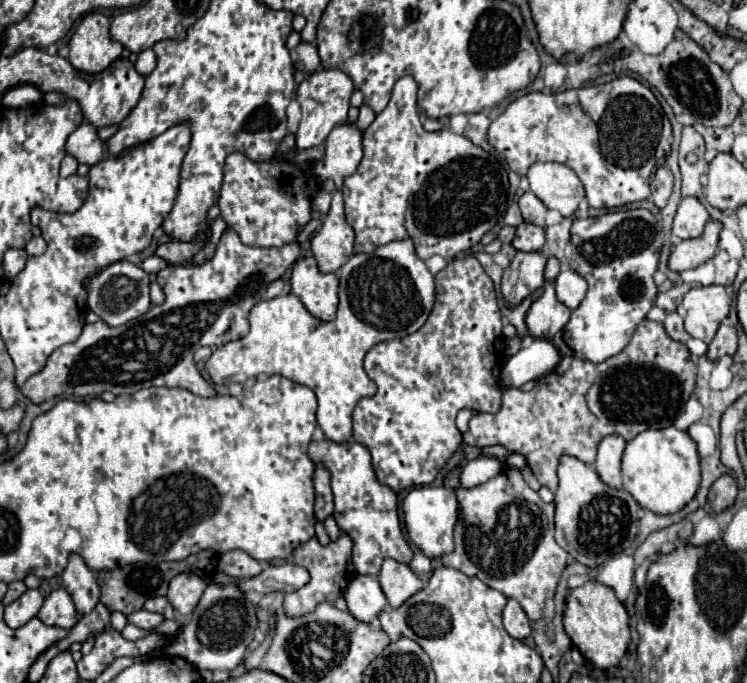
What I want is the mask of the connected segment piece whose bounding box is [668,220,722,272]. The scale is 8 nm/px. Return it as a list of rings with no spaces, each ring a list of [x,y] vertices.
[[[710,220],[698,238],[678,240],[672,248],[672,254],[668,258],[668,268],[672,272],[684,272],[690,268],[696,268],[710,258],[714,258],[718,250],[718,234],[720,234],[720,222]]]

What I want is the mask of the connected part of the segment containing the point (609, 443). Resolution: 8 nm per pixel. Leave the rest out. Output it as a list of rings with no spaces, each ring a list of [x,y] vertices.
[[[606,436],[600,446],[598,446],[598,458],[594,462],[594,470],[602,478],[606,486],[612,488],[622,488],[622,478],[620,478],[620,460],[624,452],[626,440],[622,436]]]

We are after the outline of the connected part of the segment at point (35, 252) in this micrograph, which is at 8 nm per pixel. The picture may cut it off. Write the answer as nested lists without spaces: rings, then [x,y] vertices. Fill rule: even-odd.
[[[36,236],[36,238],[32,238],[32,240],[26,244],[24,250],[28,252],[28,256],[40,256],[40,254],[46,250],[46,242],[44,242],[42,236]]]

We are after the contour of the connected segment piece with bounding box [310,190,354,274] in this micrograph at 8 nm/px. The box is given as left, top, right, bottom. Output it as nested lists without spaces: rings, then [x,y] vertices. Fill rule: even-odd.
[[[332,192],[332,208],[324,218],[322,228],[312,236],[310,250],[322,274],[338,272],[342,264],[354,254],[354,230],[344,218],[342,192]]]

